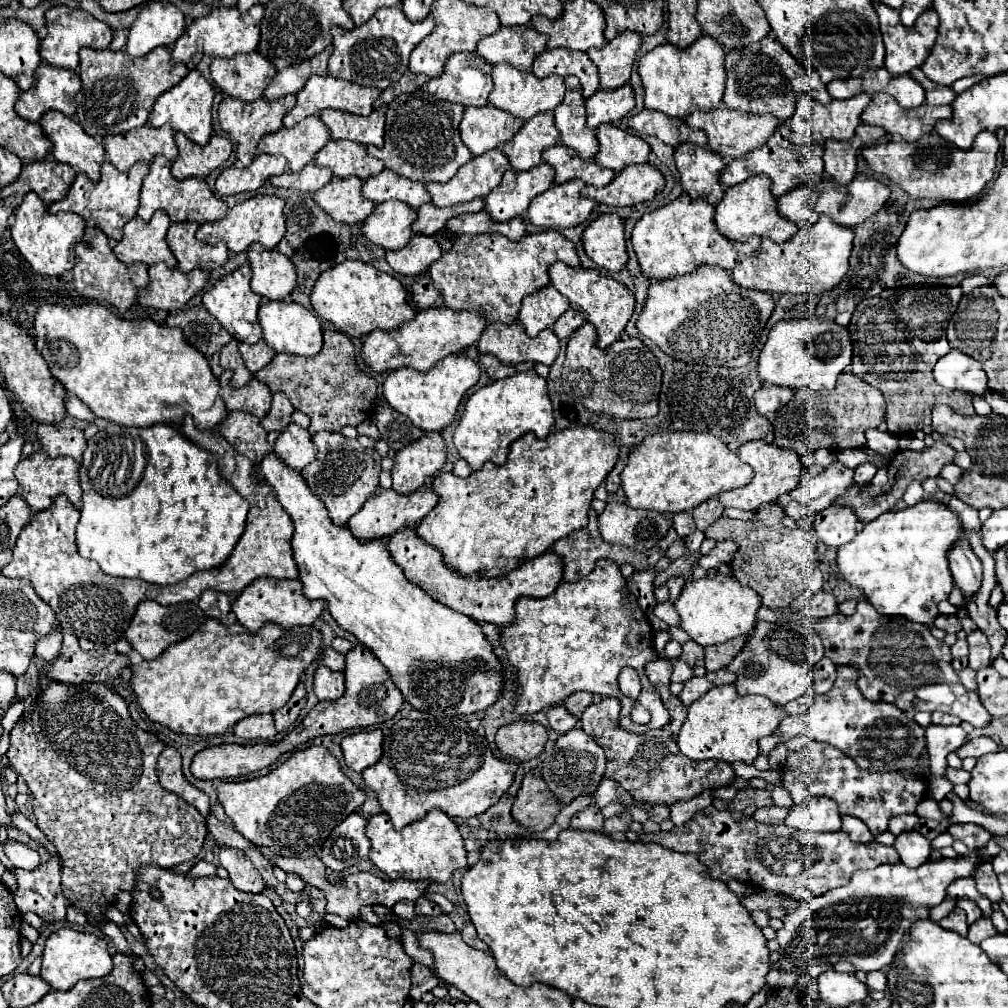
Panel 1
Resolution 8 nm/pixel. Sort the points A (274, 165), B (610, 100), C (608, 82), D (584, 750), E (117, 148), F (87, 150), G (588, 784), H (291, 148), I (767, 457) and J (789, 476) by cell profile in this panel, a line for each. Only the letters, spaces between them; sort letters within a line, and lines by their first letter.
A
B
C
D G
E
F
H
I J

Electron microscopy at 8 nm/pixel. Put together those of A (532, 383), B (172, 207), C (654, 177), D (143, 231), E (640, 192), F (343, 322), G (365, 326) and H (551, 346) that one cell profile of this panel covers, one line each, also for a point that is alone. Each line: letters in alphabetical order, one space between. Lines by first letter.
A
B
C E
D
F G
H

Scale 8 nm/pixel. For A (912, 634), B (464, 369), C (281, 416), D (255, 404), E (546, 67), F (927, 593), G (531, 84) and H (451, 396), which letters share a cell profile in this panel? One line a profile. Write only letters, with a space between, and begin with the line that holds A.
A
B H
C
D
E
F
G

